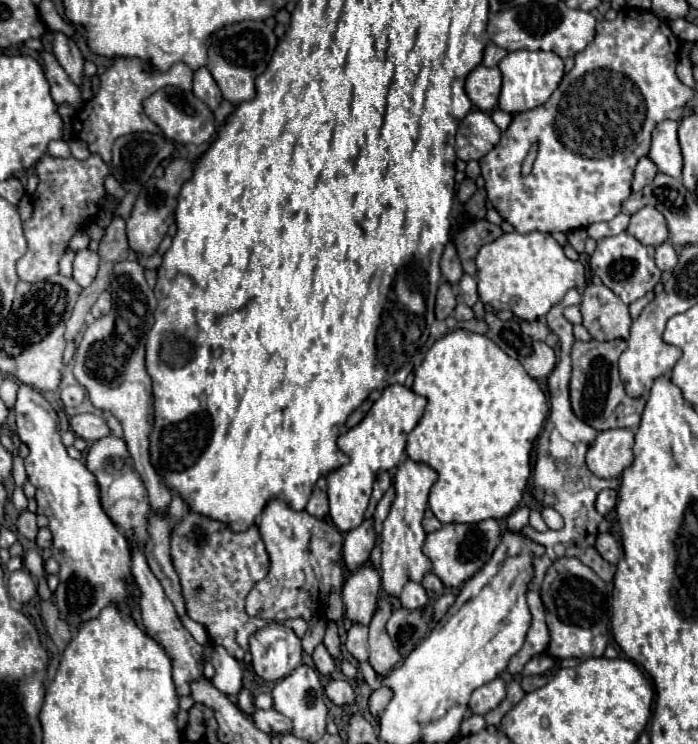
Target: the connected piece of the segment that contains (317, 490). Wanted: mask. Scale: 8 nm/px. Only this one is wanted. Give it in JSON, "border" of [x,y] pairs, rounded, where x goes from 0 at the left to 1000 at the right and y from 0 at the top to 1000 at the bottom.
{"border":[[[458,641],[447,657],[447,665],[441,671],[438,687],[450,695],[464,698],[470,692],[470,665],[467,665],[467,644]]]}

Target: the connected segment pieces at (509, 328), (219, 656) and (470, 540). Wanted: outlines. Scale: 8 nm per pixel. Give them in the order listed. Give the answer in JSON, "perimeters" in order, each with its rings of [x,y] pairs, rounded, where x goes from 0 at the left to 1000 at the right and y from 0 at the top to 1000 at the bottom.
{"perimeters":[[[[696,421],[702,456],[731,480],[739,480],[762,509],[782,509],[797,491],[797,474],[779,458],[751,453],[739,431],[719,431],[708,421]]],[[[307,867],[307,880],[304,880],[304,894],[309,899],[304,918],[309,921],[309,926],[315,926],[318,931],[327,934],[338,934],[347,923],[347,897],[335,883],[327,883],[327,878],[321,878],[321,870]]],[[[693,698],[688,703],[639,703],[633,711],[610,719],[605,741],[619,754],[619,770],[625,770],[639,789],[659,789],[702,754],[716,722],[719,711],[711,698]]]]}

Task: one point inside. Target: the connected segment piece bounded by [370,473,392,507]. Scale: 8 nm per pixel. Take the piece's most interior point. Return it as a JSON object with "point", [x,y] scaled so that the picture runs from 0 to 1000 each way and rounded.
{"point":[549,647]}

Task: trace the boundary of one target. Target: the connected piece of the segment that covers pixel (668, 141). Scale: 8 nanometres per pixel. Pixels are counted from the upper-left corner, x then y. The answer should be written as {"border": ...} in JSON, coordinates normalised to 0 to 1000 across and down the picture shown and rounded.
{"border":[[[946,163],[934,176],[934,200],[928,211],[940,219],[943,230],[974,241],[977,235],[977,206],[971,195],[971,163]]]}

